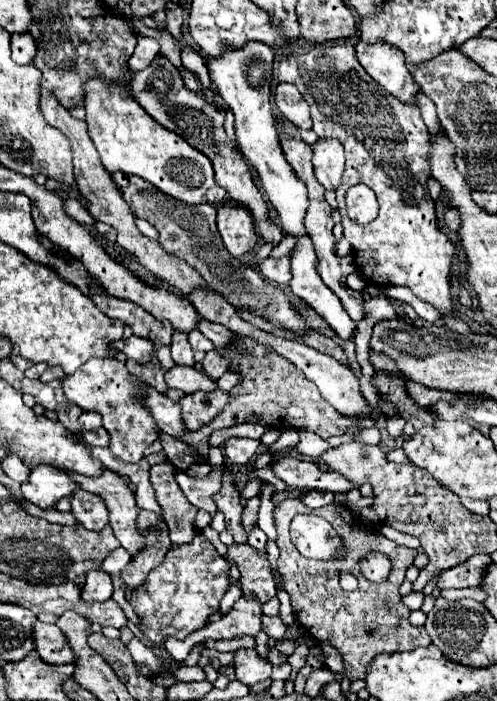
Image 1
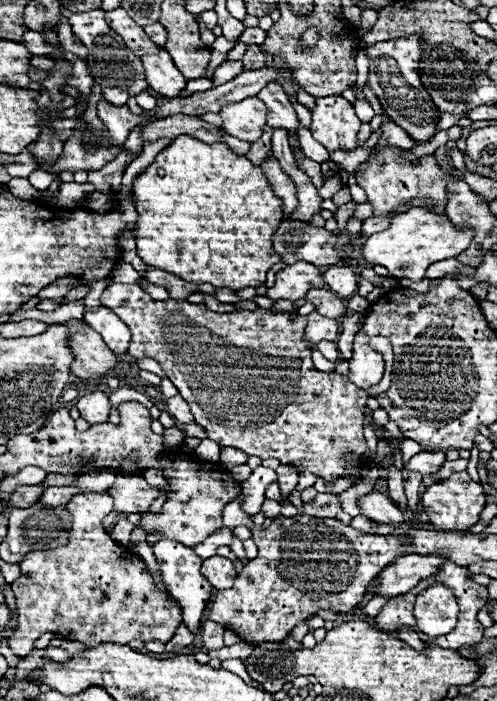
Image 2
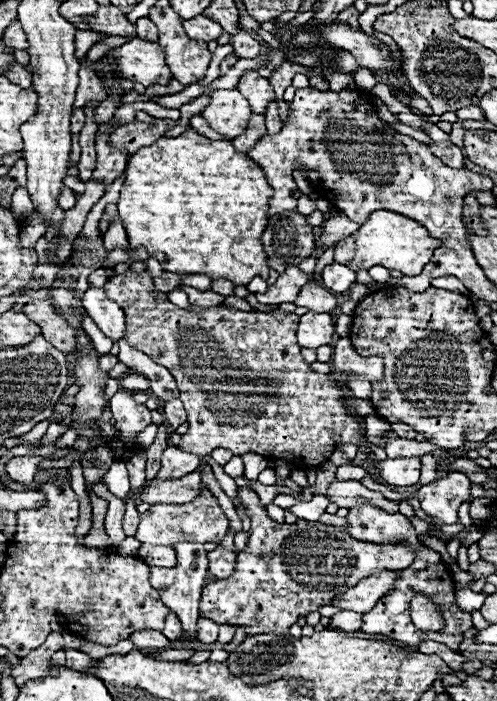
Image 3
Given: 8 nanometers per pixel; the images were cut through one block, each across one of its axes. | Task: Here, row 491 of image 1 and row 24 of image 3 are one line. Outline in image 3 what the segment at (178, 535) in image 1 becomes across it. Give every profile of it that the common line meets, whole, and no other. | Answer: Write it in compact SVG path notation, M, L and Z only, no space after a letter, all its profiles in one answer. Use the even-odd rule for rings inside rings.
M150 18L160 36L158 44L166 54L166 64L182 84L196 84L206 76L212 54L208 46L188 38L182 30L182 18Z

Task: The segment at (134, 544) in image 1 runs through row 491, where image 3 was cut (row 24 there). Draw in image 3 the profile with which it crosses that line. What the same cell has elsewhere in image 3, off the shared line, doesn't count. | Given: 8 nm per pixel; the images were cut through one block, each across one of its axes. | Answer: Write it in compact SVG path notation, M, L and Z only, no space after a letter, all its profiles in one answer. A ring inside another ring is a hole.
M100 6L96 10L96 14L86 16L84 22L98 32L110 34L110 36L128 36L134 38L136 36L136 28L128 22L126 14L120 12L116 6Z

